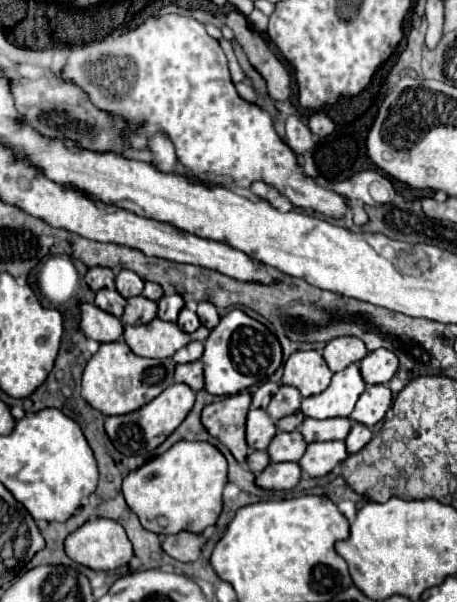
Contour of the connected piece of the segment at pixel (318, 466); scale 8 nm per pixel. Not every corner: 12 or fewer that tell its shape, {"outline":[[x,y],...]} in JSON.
{"outline":[[342,440],[308,444],[298,464],[312,478],[346,458]]}

